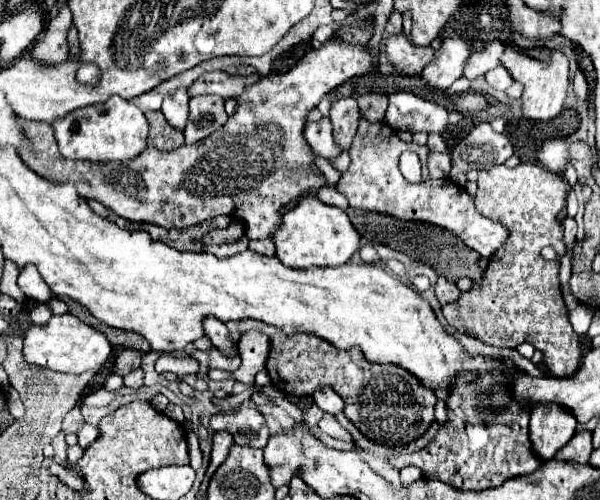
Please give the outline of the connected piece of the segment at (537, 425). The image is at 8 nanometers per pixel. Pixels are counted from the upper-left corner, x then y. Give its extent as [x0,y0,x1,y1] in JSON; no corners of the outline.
[529,402,575,462]

